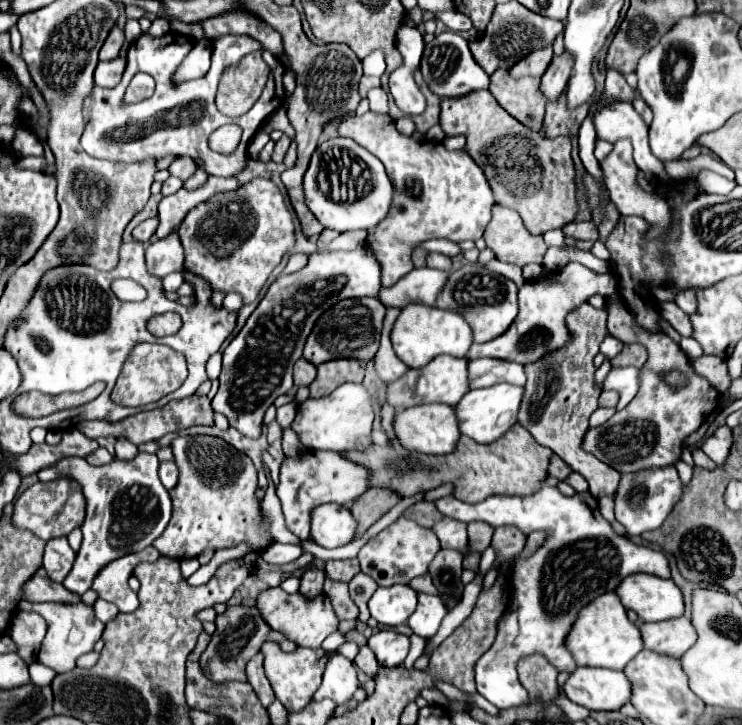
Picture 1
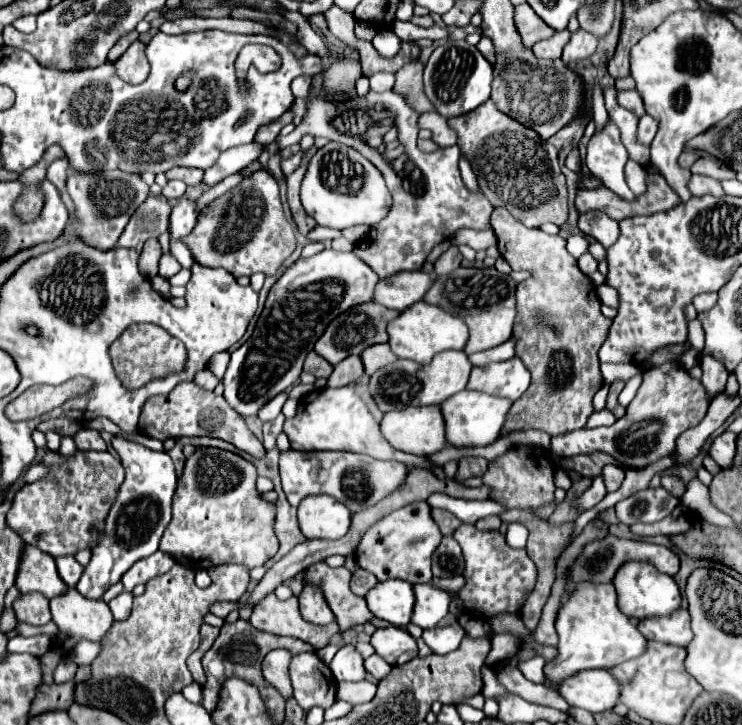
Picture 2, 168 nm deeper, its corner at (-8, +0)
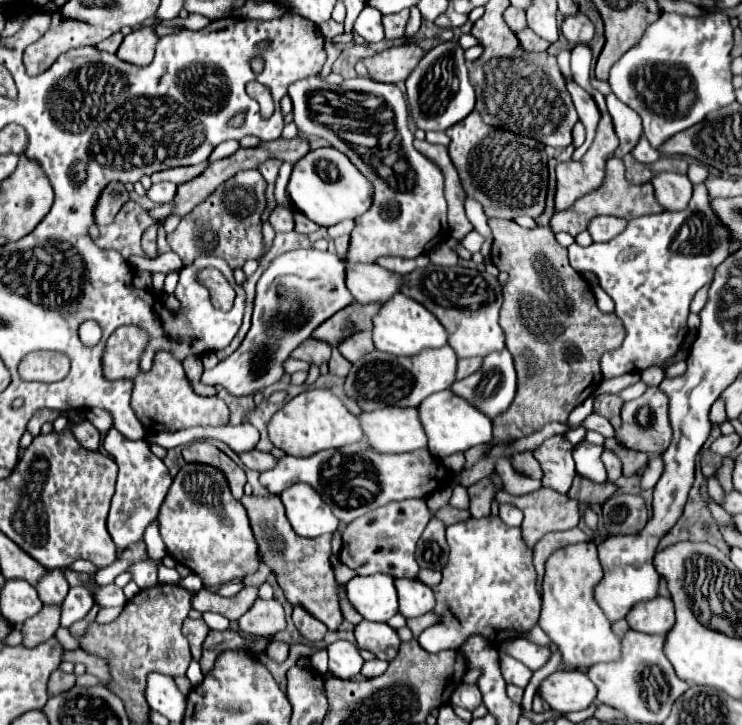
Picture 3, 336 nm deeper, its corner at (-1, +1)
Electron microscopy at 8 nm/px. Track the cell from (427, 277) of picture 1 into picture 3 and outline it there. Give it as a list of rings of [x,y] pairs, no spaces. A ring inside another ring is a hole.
[[[377,263],[373,265],[347,265],[347,287],[355,301],[385,305],[395,293],[401,291],[401,275]]]

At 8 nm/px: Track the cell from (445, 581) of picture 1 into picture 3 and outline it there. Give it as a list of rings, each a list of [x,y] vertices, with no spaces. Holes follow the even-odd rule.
[[[431,519],[425,533],[421,535],[415,551],[417,563],[423,569],[441,571],[449,561],[449,545],[445,539],[445,525],[437,519]]]

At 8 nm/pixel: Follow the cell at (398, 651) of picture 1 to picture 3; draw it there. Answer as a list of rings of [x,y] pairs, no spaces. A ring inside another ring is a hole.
[[[361,621],[355,627],[355,637],[361,649],[371,651],[377,659],[383,659],[383,661],[393,661],[401,647],[401,639],[397,631],[391,629],[387,623]]]

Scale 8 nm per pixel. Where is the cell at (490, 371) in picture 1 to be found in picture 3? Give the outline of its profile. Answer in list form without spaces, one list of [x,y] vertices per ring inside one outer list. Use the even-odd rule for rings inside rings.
[[[507,349],[487,355],[483,359],[483,365],[473,375],[451,385],[451,391],[455,395],[461,395],[469,403],[473,403],[479,411],[483,411],[491,419],[497,417],[499,413],[503,413],[511,405],[511,401],[515,397],[515,389],[517,389],[517,375],[515,375],[515,367],[513,367],[513,357]]]

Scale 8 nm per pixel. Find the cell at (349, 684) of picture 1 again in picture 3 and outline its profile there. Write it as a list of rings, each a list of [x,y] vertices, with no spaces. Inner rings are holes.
[[[335,641],[327,647],[329,653],[329,669],[335,673],[339,679],[353,679],[359,675],[363,659],[359,655],[357,645],[349,641]]]

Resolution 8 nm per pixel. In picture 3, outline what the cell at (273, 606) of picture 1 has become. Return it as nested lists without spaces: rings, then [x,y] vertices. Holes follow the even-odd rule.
[[[257,599],[255,605],[239,619],[239,627],[243,633],[253,637],[275,635],[287,627],[283,605],[277,599]]]

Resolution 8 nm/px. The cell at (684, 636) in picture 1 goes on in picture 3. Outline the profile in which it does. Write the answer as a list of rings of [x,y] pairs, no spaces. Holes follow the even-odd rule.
[[[655,597],[645,603],[637,603],[629,615],[627,623],[631,629],[651,635],[667,635],[669,629],[673,629],[675,623],[675,609],[673,601],[667,597]]]

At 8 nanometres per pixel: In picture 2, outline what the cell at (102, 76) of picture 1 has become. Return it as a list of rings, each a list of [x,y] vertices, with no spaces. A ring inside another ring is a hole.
[[[136,40],[116,62],[118,76],[128,84],[140,84],[150,74],[150,62],[146,58],[146,44]]]

